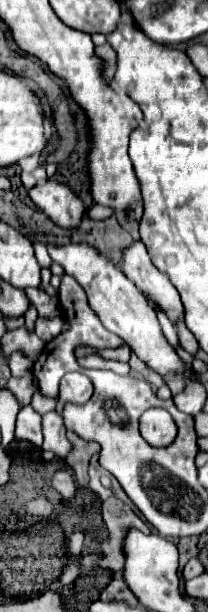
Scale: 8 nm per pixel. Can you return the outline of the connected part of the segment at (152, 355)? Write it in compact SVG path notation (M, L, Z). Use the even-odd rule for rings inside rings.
M48 244L46 248L48 248L50 258L54 262L58 262L66 274L74 276L78 280L78 284L86 290L88 302L90 302L92 310L98 314L104 328L118 334L149 368L158 370L160 376L166 378L166 384L172 390L172 394L182 392L186 386L184 366L182 366L176 350L164 338L154 310L150 308L150 304L146 302L142 292L134 286L134 282L130 282L124 276L124 272L110 262L110 258L106 254L102 254L100 250L94 250L94 246L90 246L90 244L66 244L66 246Z

